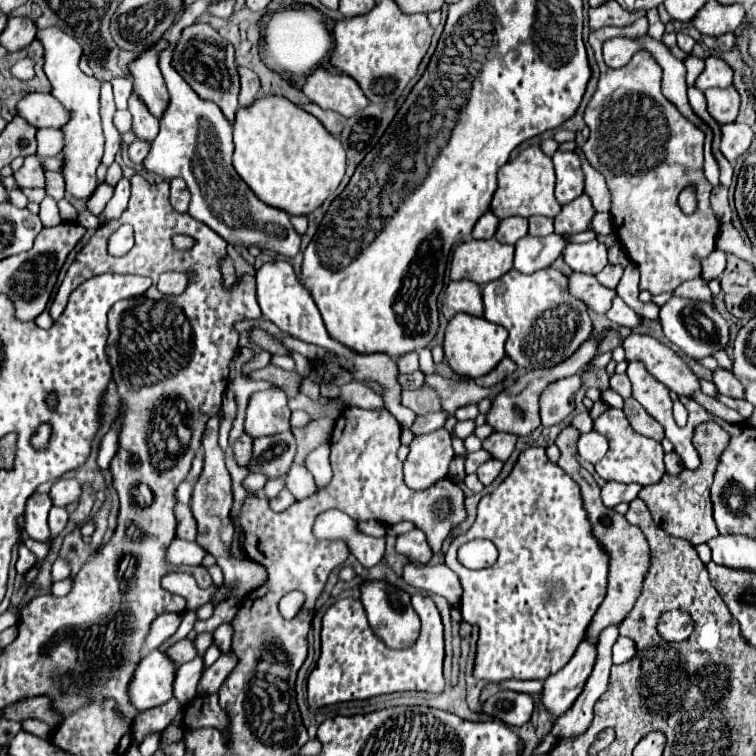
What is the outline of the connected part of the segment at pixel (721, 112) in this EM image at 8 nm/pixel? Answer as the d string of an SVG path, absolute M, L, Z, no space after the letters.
M710 88L704 92L706 102L708 102L708 112L718 124L728 124L736 120L738 106L740 106L740 96L730 88Z

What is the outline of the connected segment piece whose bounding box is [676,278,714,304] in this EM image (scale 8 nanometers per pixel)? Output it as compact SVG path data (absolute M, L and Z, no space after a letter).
M695 278L690 282L684 282L679 285L676 288L676 296L690 296L694 300L710 300L710 304L714 304L710 288L702 278Z

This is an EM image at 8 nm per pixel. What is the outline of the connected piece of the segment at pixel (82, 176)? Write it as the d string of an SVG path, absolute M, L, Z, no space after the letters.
M40 28L36 32L36 40L40 40L44 48L44 74L48 76L52 90L50 94L70 112L70 120L66 126L60 128L64 136L64 148L58 154L62 158L62 176L66 180L66 192L88 200L88 196L98 186L96 182L96 168L104 154L104 134L100 122L100 82L78 68L78 60L82 54L80 44L62 32L60 28Z

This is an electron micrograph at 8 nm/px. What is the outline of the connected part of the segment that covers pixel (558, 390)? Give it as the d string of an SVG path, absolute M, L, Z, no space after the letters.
M574 374L570 378L556 380L544 389L539 398L542 426L560 424L566 416L574 412L574 406L576 406L574 398L580 386L582 386L582 378Z

